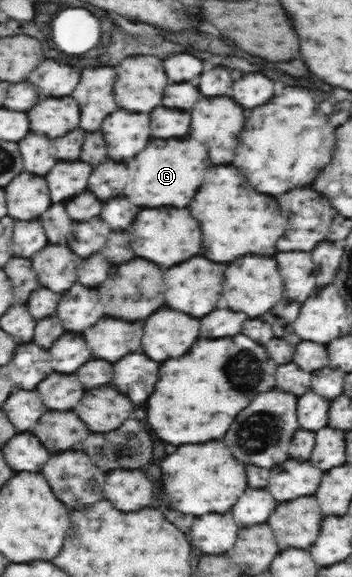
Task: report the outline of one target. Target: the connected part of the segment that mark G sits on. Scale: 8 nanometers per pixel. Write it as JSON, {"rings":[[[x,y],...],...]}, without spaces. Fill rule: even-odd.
{"rings":[[[184,137],[184,139],[168,139],[168,141],[152,139],[142,153],[126,161],[126,167],[132,175],[132,181],[126,185],[124,195],[134,205],[140,207],[172,205],[180,209],[194,199],[212,163],[208,159],[208,149],[200,141],[192,137]]]}

